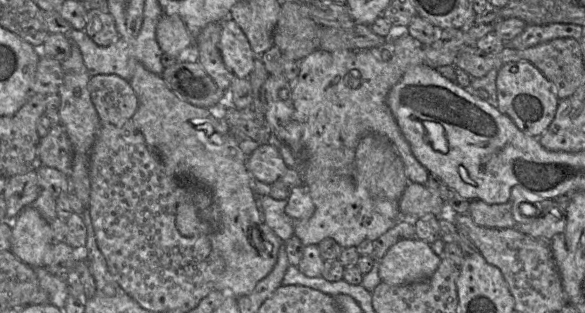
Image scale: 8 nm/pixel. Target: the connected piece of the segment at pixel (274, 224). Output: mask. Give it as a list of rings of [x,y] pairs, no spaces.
[[[269,195],[259,196],[259,210],[265,223],[274,231],[282,242],[294,235],[295,221],[285,213],[287,200],[275,200]]]

